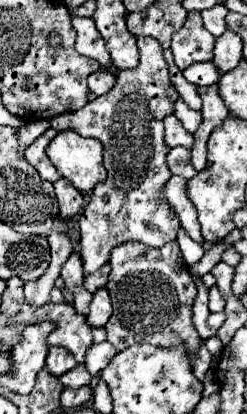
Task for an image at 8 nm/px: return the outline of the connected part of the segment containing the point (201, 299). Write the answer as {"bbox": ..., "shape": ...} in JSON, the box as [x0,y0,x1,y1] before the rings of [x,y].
{"bbox":[192,280,216,340],"shape":[[[196,280],[196,288],[198,288],[198,296],[196,296],[196,302],[194,302],[194,308],[192,308],[192,312],[194,312],[192,320],[194,320],[194,326],[200,334],[200,338],[206,340],[206,338],[216,336],[216,330],[208,328],[208,324],[206,324],[210,310],[208,310],[208,290],[204,288],[202,280]]]}

